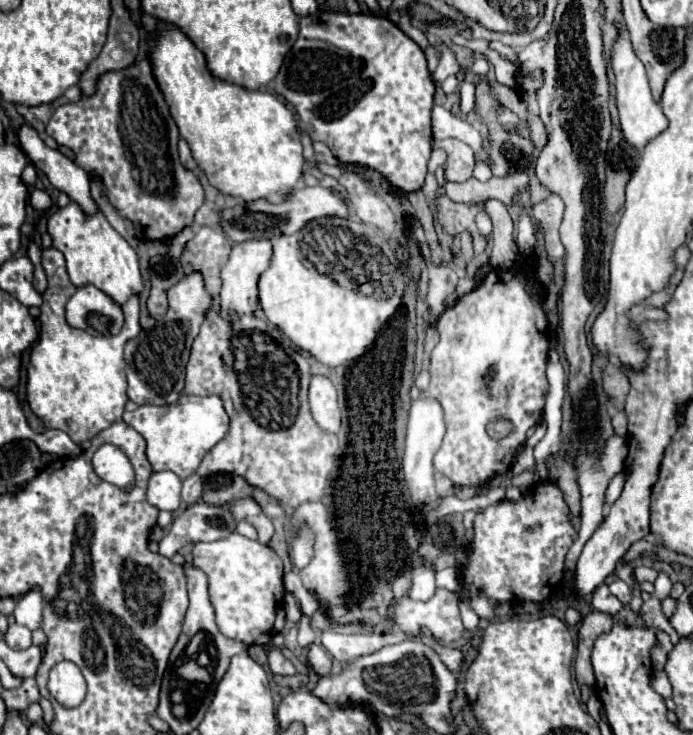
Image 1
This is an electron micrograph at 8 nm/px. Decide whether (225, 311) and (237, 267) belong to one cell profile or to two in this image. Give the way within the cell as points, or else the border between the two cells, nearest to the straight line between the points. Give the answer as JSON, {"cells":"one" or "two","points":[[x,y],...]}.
{"cells":"one","points":[[227,288]]}

